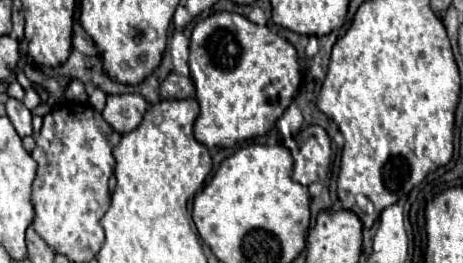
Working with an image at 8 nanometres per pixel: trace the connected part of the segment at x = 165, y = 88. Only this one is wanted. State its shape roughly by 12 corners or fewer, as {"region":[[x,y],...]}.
{"region":[[174,71],[162,81],[162,99],[188,99],[192,79]]}

